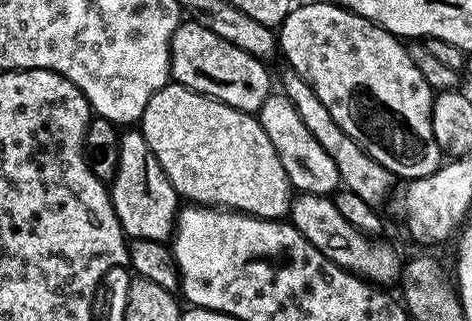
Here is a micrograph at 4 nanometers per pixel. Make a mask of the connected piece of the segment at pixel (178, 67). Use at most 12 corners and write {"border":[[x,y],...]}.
{"border":[[186,19],[169,47],[184,88],[260,113],[269,72]]}

